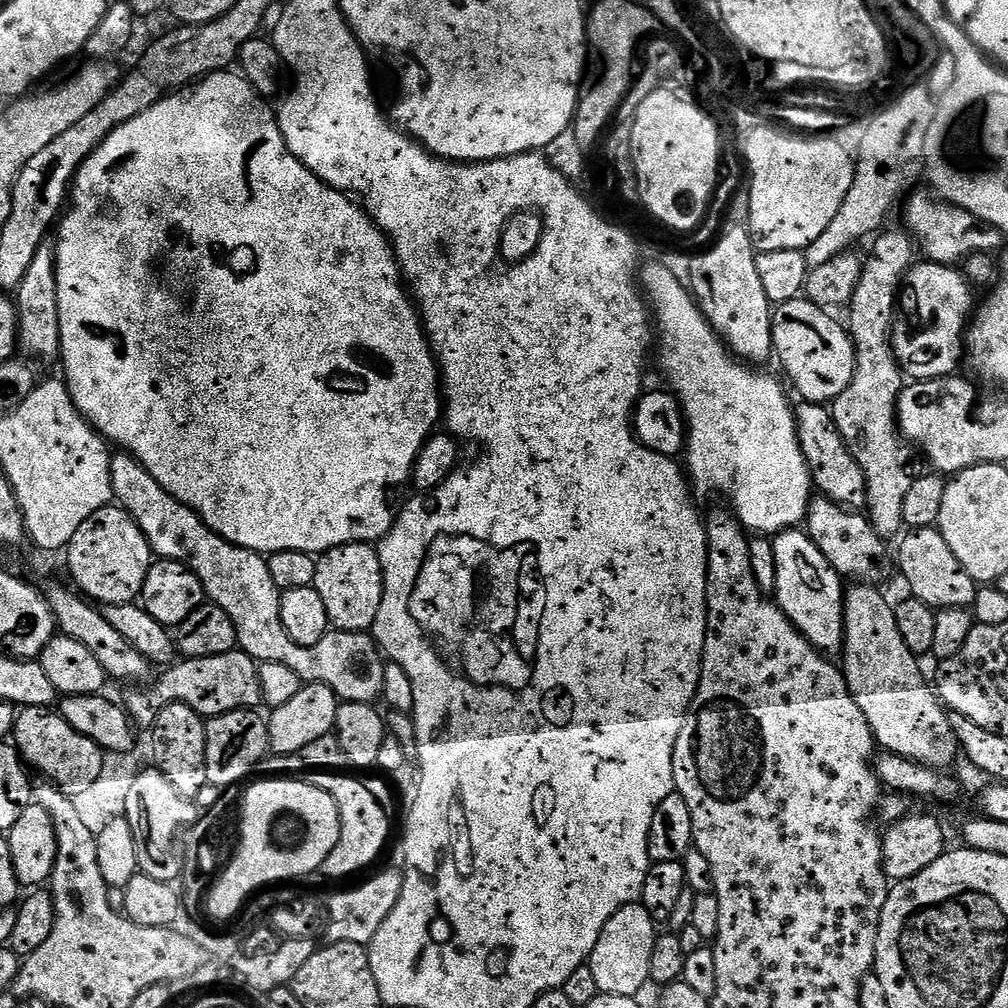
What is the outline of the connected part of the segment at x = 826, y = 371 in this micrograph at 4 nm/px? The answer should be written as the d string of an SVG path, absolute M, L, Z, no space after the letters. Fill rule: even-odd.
M807 298L781 304L772 313L772 350L775 359L780 359L785 374L809 404L827 405L837 400L854 378L856 348L852 345L847 327L832 316L835 315Z

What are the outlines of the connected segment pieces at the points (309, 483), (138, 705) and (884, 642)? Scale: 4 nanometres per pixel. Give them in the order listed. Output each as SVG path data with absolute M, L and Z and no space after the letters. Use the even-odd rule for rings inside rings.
M235 71L214 72L211 76L205 76L203 80L187 88L173 91L154 106L147 108L140 116L130 118L128 122L108 133L108 137L85 158L84 163L77 168L76 174L72 178L70 207L63 213L58 224L60 233L57 234L56 240L54 239L56 250L55 282L58 296L58 326L60 327L60 355L58 360L59 363L64 363L62 379L67 385L70 398L74 402L74 406L80 411L81 416L104 437L109 445L115 446L117 444L120 447L117 449L133 456L155 478L158 486L162 486L162 490L166 490L166 494L178 498L178 502L182 502L188 508L193 508L200 515L206 527L218 533L223 540L229 540L231 544L236 544L240 548L249 548L252 552L261 554L271 554L282 550L323 554L343 544L379 542L391 530L392 523L398 515L396 499L400 496L400 487L411 481L412 467L416 465L418 454L424 448L424 443L427 442L428 437L433 435L435 428L432 427L439 420L441 423L442 377L436 357L432 354L432 346L429 344L424 331L420 313L402 283L400 265L396 262L396 253L392 251L391 243L386 239L384 233L376 227L363 207L349 193L331 188L323 180L319 180L302 162L298 162L298 158L290 155L286 142L282 138L277 113L268 104L271 103L265 97L259 96L250 86L250 82ZM188 262L190 262L190 268L194 272L195 278L202 280L198 284L196 315L180 316L174 322L172 317L163 316L160 305L148 304L148 296L144 293L143 286L140 285L140 268L144 268L148 264L148 272L152 275L153 282L166 295L176 296L176 300L180 304L192 304L196 300L195 290L188 288L187 282L182 277L172 273L172 264L180 266Z
M237 650L214 658L184 658L179 662L165 667L161 671L164 673L155 677L156 685L152 689L144 688L148 686L133 687L136 689L122 700L124 711L137 729L151 729L158 713L168 704L185 704L199 716L211 718L227 712L252 710L261 703L260 669L257 661L245 652Z
M853 583L844 593L844 651L842 671L848 682L848 689L872 731L873 741L883 751L893 752L907 760L924 764L927 768L948 770L958 760L956 735L948 721L948 712L933 685L924 681L920 673L921 661L902 642L898 634L898 622L893 601L888 601L874 584Z

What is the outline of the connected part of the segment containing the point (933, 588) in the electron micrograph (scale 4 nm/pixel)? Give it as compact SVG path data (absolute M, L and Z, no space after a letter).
M935 527L917 528L909 531L900 544L900 560L898 556L898 572L904 575L908 588L915 599L924 604L929 604L932 609L942 608L967 608L971 609L976 589L975 580L966 574L964 567L954 558L954 550L946 546L946 538Z

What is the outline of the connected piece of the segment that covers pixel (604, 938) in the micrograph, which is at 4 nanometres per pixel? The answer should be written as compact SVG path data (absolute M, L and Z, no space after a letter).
M637 902L622 906L606 922L590 957L590 967L598 993L606 996L641 995L644 984L649 983L650 958L654 955L654 942L658 935L657 921L650 918L644 905Z

